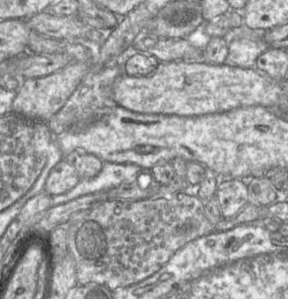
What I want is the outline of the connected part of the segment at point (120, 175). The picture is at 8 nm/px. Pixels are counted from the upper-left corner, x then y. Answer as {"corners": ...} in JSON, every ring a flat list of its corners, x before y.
{"corners":[[104,162,98,175,80,182,65,194,52,196,52,206,64,204,81,196,96,192,107,192,121,184,131,183,144,169,131,163]]}

